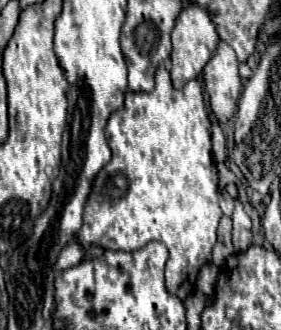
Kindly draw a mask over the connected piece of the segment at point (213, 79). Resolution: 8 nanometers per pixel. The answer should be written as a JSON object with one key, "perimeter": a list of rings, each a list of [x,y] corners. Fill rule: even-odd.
{"perimeter":[[[218,41],[212,59],[204,67],[204,89],[218,123],[228,123],[236,111],[242,81],[238,75],[238,59],[228,43]]]}

